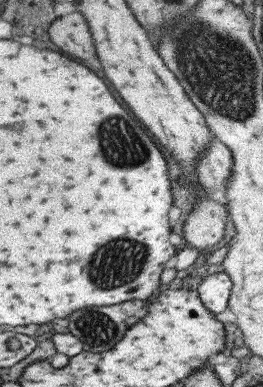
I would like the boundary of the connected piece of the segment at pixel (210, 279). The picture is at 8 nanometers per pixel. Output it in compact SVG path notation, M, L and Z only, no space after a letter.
M224 272L205 274L198 283L197 297L200 299L202 306L213 315L222 313L230 297L231 281Z

